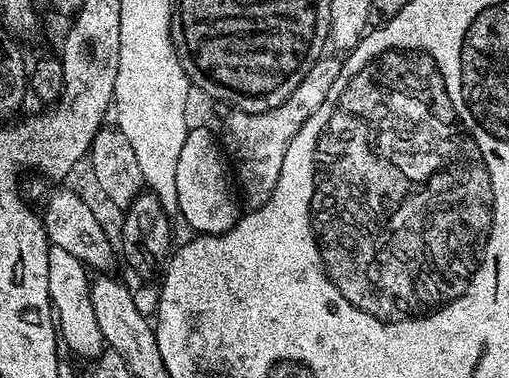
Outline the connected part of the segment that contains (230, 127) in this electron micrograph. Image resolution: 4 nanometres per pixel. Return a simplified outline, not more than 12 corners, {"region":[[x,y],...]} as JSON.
{"region":[[322,57],[282,105],[233,110],[222,143],[239,194],[270,201],[286,149],[338,81]]}

